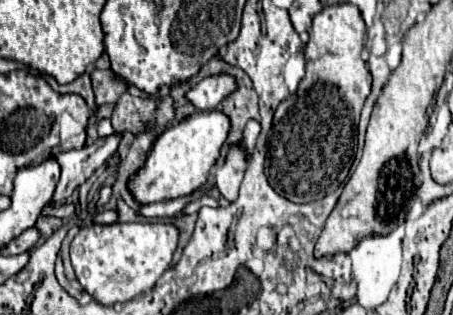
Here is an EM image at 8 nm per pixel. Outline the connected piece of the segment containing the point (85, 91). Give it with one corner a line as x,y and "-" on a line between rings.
85,73
75,79
72,83
66,85
59,85
56,83
55,79
49,75
40,75
43,77
51,87
58,93
67,94
67,93
76,93
83,97
90,107
90,109
95,112
98,108
95,102
95,95
92,89
91,79
88,73

